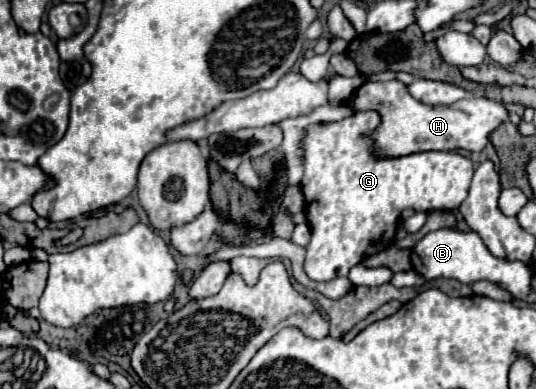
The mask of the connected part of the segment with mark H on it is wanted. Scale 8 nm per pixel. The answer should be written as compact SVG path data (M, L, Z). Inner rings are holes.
M399 80L365 82L349 104L355 110L377 110L381 114L381 126L373 132L381 156L405 156L425 150L481 152L489 142L489 134L509 122L509 112L501 102L473 96L473 104L471 98L461 100L461 110L455 106L427 106L417 102Z

